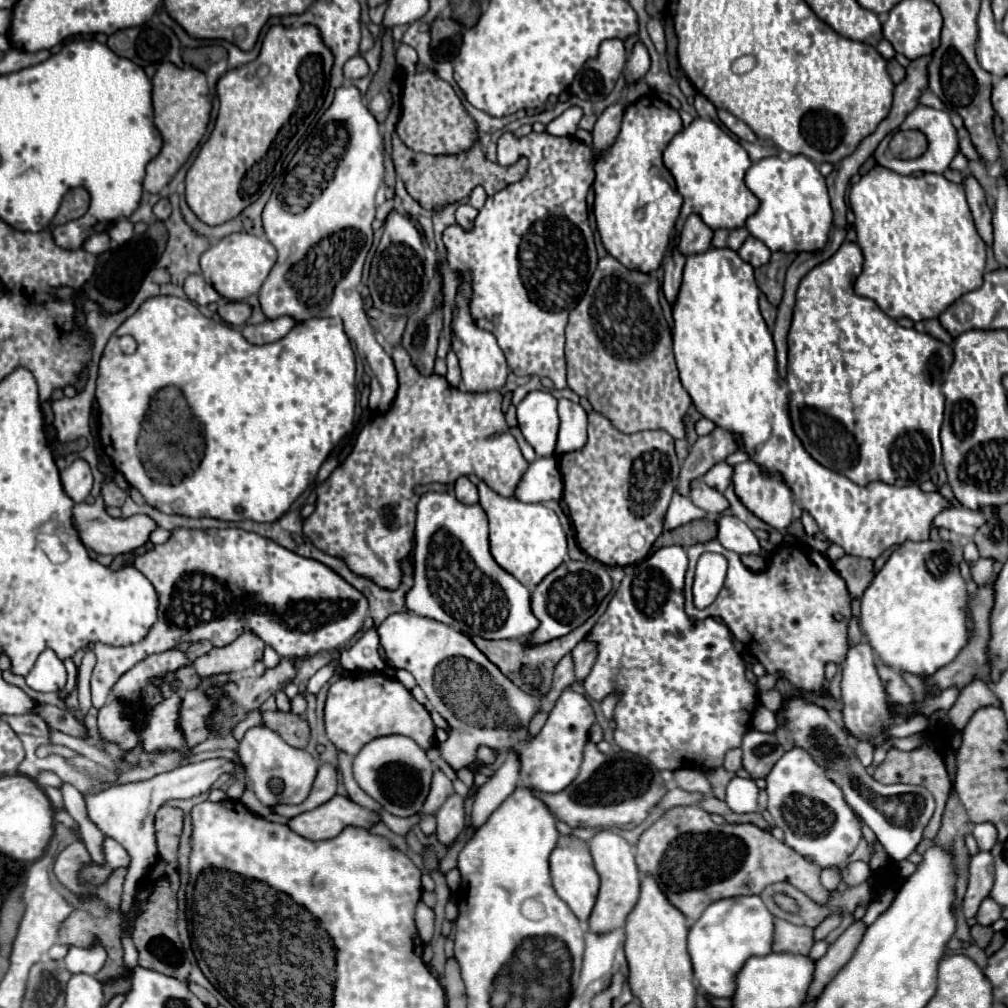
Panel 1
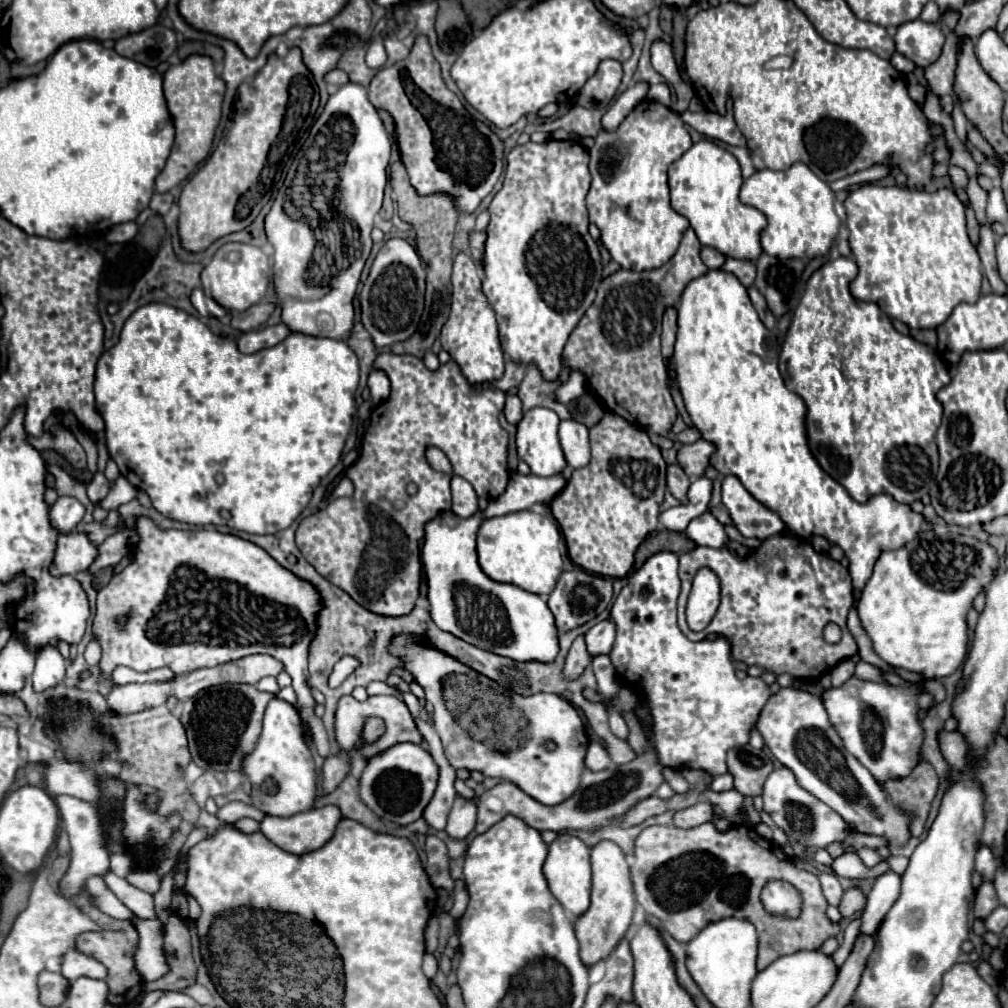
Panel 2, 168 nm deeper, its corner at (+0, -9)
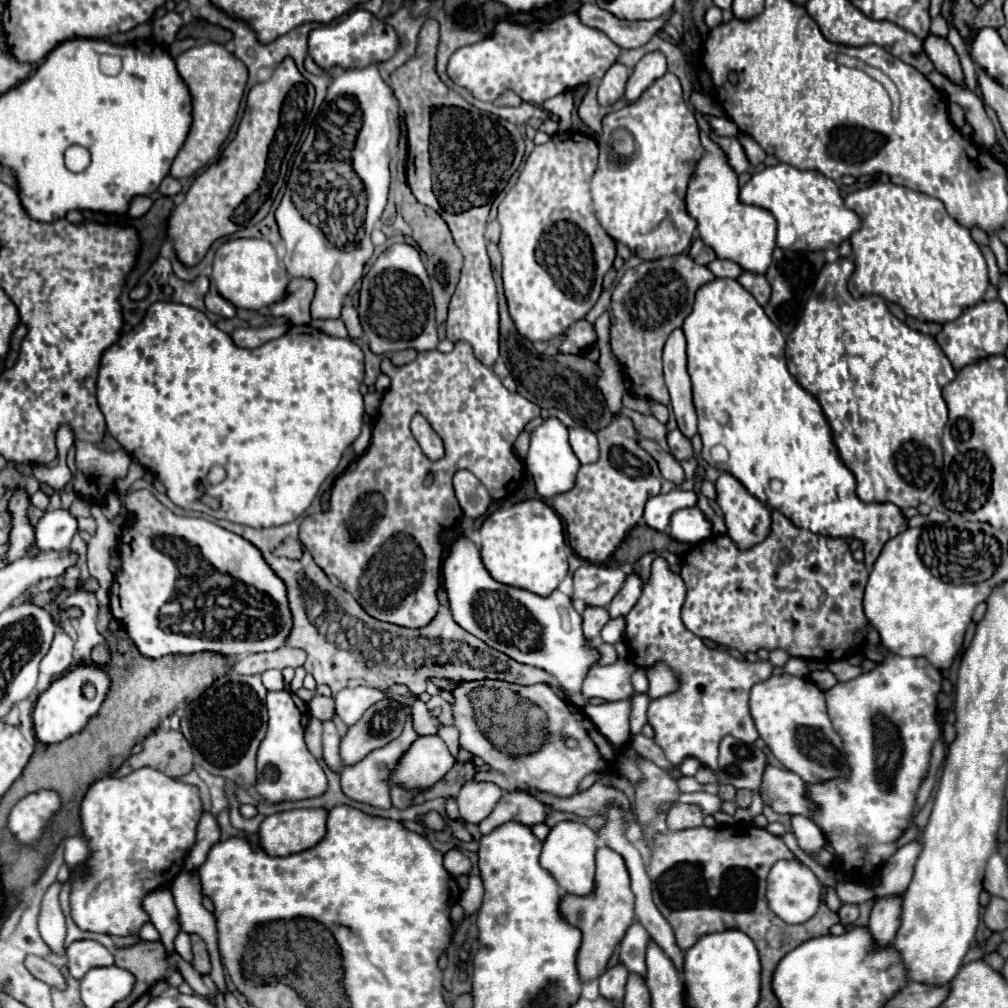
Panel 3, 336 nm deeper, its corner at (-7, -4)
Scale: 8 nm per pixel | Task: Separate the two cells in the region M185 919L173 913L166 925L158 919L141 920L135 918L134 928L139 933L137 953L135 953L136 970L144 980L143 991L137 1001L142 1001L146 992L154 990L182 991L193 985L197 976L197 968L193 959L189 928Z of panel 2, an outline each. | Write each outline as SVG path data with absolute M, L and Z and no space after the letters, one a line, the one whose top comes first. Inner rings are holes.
M173 913L164 925L163 949L166 963L170 967L165 976L156 981L145 982L143 991L137 1001L142 1001L146 992L154 990L182 991L193 985L197 976L197 968L193 959L189 928L185 919Z
M135 918L134 928L139 933L138 949L135 953L136 970L144 982L156 981L170 969L163 949L164 925L158 919Z

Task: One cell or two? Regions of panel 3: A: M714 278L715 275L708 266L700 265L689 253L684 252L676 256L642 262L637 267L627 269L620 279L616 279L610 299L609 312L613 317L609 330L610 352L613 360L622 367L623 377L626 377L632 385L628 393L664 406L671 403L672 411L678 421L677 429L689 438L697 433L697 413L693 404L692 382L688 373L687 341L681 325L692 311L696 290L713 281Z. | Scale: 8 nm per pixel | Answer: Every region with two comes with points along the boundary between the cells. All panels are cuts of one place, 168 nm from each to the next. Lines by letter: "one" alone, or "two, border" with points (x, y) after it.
A: two, border (680, 328), (674, 328), (668, 334), (662, 347), (662, 372), (671, 402)

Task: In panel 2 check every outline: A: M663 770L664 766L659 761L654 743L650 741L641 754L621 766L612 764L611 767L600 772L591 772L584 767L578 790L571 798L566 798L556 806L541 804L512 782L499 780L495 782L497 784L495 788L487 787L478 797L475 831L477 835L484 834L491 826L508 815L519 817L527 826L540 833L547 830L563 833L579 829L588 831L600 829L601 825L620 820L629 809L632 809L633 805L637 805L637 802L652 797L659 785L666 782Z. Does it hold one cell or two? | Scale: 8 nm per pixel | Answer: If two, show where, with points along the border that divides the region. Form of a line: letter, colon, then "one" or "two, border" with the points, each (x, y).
A: one

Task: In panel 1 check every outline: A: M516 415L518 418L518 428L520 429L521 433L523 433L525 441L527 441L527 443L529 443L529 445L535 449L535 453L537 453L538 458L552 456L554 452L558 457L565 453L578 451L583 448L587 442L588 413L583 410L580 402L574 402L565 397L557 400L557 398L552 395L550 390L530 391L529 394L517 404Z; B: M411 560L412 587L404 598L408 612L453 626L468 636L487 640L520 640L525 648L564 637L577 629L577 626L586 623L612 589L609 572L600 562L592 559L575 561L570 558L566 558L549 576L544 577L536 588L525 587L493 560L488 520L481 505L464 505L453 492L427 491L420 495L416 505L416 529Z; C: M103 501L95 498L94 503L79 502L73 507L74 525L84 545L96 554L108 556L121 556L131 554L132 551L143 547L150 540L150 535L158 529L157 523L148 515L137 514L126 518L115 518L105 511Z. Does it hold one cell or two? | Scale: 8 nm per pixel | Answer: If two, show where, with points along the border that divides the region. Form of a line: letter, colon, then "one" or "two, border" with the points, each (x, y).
A: two, border (558, 400), (557, 416), (559, 426), (557, 429), (555, 451)
B: two, border (531, 589), (529, 603), (538, 624), (530, 633), (519, 639)
C: one

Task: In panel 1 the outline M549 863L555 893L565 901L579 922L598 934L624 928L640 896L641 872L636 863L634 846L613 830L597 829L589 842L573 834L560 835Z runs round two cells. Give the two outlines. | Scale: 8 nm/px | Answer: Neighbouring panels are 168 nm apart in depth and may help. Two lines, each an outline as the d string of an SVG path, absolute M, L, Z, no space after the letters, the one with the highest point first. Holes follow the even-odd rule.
M597 829L588 842L591 858L600 877L600 888L595 906L586 927L592 933L607 933L624 928L629 913L633 911L640 896L641 872L636 863L635 847L613 830Z
M560 835L557 847L549 857L553 889L560 899L573 911L575 917L586 924L595 906L600 888L600 877L591 858L588 842L572 835Z

